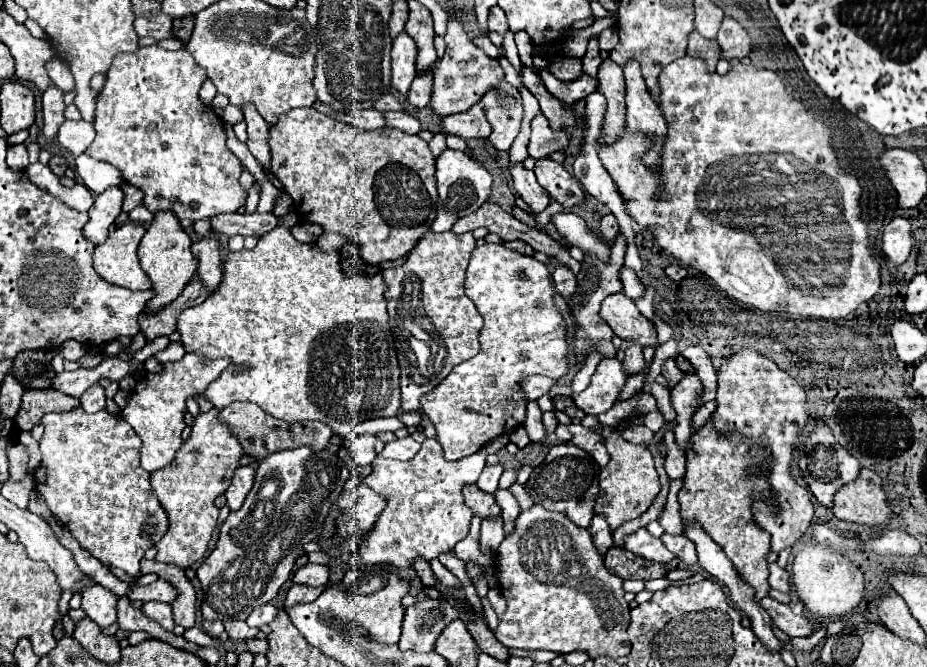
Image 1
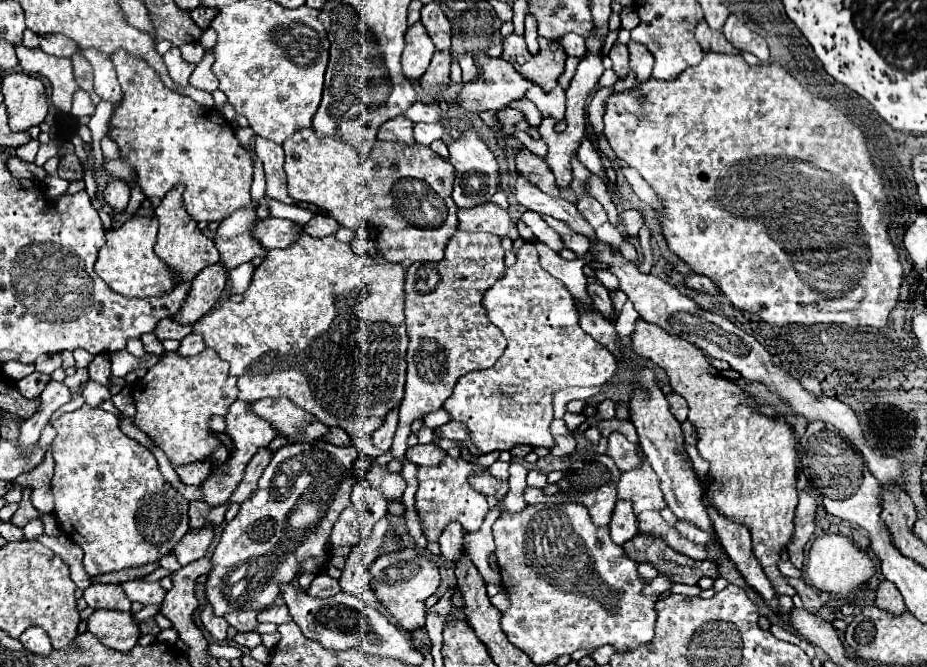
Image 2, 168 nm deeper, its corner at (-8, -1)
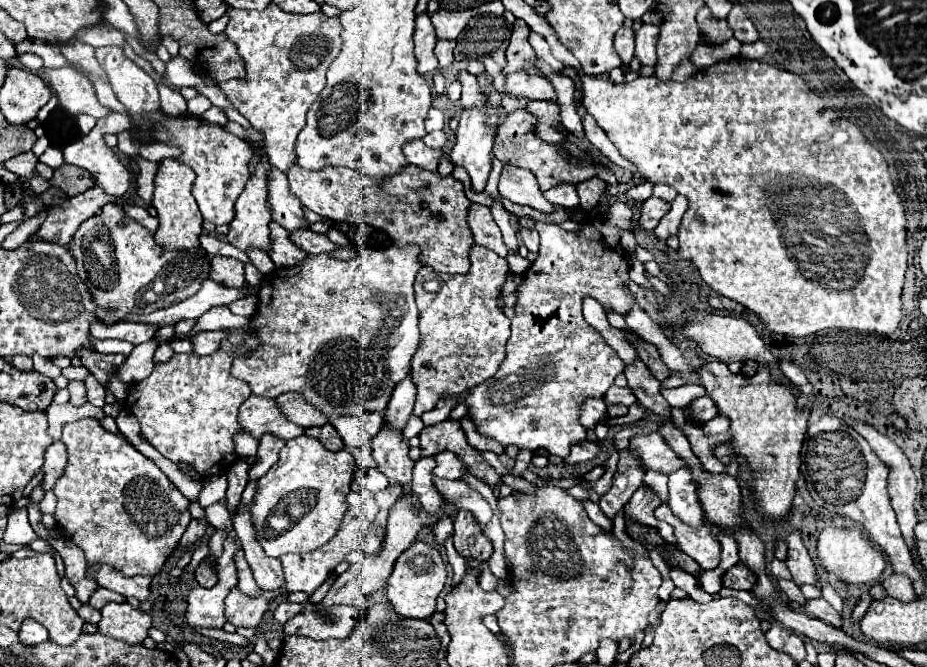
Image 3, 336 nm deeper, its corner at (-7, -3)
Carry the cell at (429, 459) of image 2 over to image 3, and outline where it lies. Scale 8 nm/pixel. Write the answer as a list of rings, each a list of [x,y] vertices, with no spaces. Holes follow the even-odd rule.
[[[450,451],[438,453],[436,455],[436,469],[434,475],[436,477],[444,477],[444,479],[462,479],[464,475],[468,475],[468,467],[466,463],[462,463],[462,459]]]

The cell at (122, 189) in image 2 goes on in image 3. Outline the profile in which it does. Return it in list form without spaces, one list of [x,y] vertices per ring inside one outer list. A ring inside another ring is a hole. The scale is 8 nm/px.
[[[112,113],[110,117],[104,117],[96,123],[96,127],[84,135],[82,139],[78,141],[72,141],[70,145],[64,147],[64,163],[70,163],[70,165],[76,165],[76,167],[82,167],[86,171],[92,173],[92,177],[96,179],[96,183],[108,193],[108,195],[124,195],[130,187],[130,181],[132,181],[132,173],[130,169],[122,163],[122,159],[106,145],[104,141],[104,135],[108,133],[120,133],[120,131],[130,131],[132,129],[132,119],[128,115],[120,115],[120,113]]]

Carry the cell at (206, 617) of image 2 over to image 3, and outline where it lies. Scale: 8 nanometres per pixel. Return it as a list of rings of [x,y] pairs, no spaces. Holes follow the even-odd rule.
[[[226,537],[224,541],[224,555],[218,559],[220,579],[212,589],[194,587],[186,597],[186,621],[192,627],[222,627],[226,623],[224,617],[224,599],[228,591],[238,583],[236,579],[236,565],[232,563],[234,553],[238,551],[240,541]]]

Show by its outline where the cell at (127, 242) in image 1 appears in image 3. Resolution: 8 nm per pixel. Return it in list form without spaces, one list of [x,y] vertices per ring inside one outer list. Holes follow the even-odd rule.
[[[106,205],[96,217],[86,219],[74,233],[68,251],[74,255],[78,277],[94,297],[98,317],[106,321],[104,325],[124,321],[130,313],[148,315],[196,295],[202,281],[208,279],[210,267],[204,249],[166,251],[160,247],[154,235],[128,217],[120,205]]]

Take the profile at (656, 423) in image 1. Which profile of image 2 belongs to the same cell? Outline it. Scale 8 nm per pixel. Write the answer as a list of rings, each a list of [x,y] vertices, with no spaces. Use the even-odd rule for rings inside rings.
[[[669,393],[667,401],[669,401],[669,409],[675,415],[675,419],[679,423],[683,423],[687,419],[687,401],[683,397],[679,397],[677,393]]]

